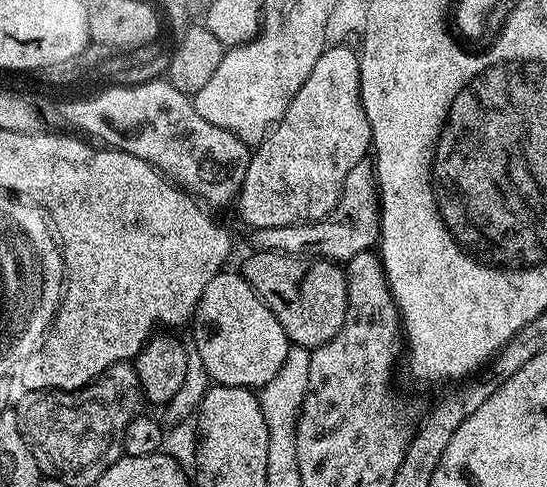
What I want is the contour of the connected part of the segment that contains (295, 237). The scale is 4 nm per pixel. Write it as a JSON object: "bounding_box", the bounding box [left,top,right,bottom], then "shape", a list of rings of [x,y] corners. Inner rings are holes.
{"bounding_box":[251,158,380,265],"shape":[[[371,158],[363,159],[346,173],[338,205],[324,219],[314,223],[258,227],[251,234],[252,247],[257,251],[303,256],[309,260],[332,260],[341,265],[358,257],[358,253],[373,250],[380,237],[380,190],[376,184],[375,162]]]}

